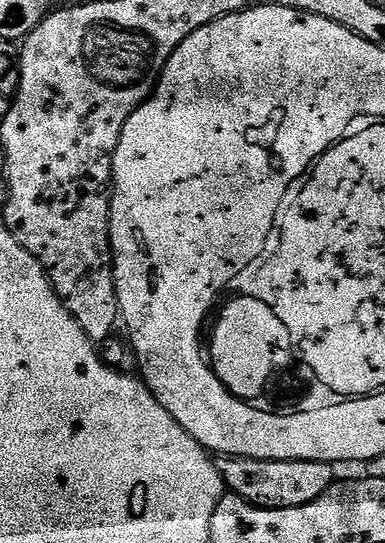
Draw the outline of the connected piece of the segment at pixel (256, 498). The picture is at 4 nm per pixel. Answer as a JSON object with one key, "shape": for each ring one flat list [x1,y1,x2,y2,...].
{"shape":[[221,457,216,460,221,480,232,494,243,497,256,507,263,509,299,509,311,505,335,482,334,464,319,461,267,461,266,459,238,459]]}

